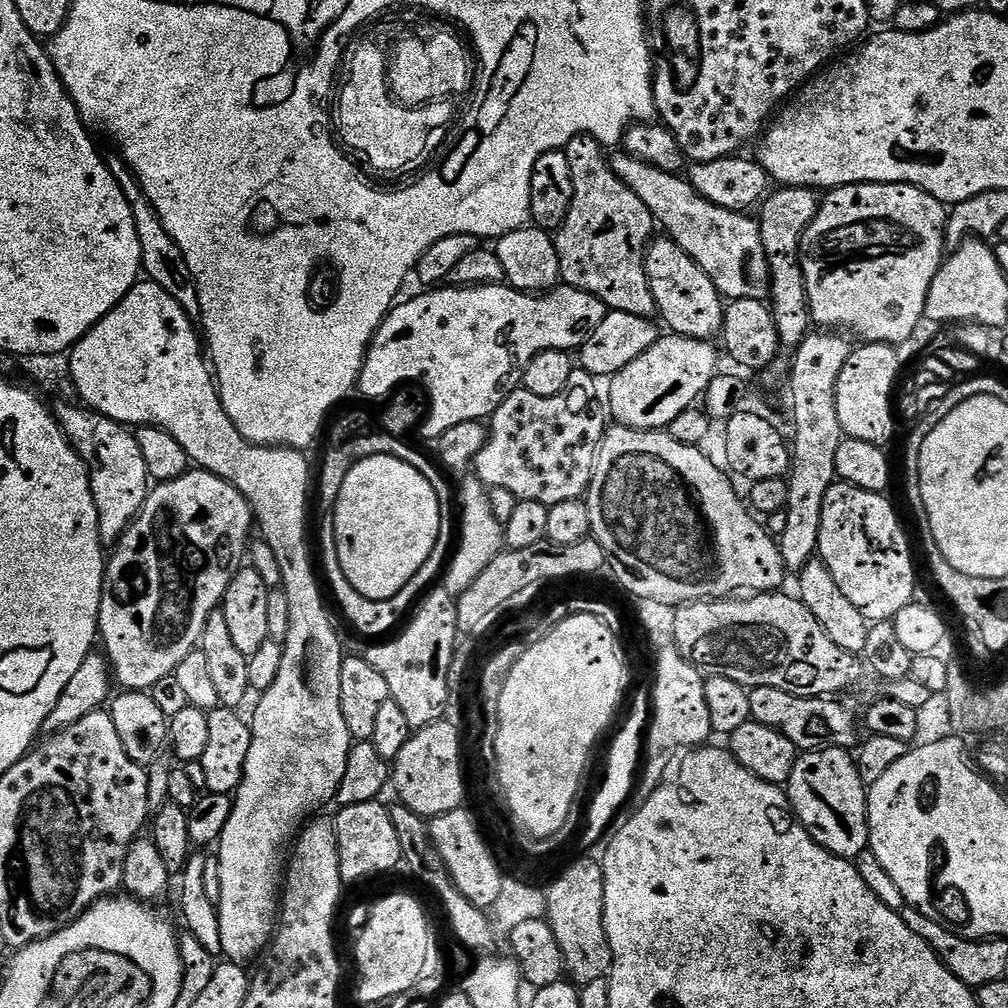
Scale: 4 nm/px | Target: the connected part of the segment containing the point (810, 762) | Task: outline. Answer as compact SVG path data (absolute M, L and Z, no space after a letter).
M819 748L817 752L797 755L786 785L786 795L796 819L818 846L838 858L851 861L869 851L868 788L858 774L851 751Z

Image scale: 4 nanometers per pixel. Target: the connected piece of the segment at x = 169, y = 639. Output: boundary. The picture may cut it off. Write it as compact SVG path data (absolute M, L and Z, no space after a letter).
M189 470L178 478L157 483L149 491L142 510L111 549L104 569L98 636L102 644L104 640L102 651L121 689L148 692L154 682L173 675L186 654L197 651L206 630L206 618L223 605L226 586L245 567L252 532L254 536L248 500L213 472Z

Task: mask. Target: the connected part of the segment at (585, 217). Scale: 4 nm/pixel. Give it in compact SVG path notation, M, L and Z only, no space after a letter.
M576 136L562 151L570 162L574 198L566 222L554 239L560 280L567 287L594 294L609 310L649 318L657 315L654 294L644 269L646 245L653 239L654 221L646 202L630 190L612 169L609 157L595 136Z

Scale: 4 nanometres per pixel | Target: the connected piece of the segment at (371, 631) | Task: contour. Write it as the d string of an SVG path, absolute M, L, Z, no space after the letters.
M330 518L324 520L324 529L320 532L320 556L324 559L324 572L322 568L322 576L326 581L327 591L330 593L330 596L330 591L332 591L332 596L336 599L336 604L340 607L341 614L344 615L362 635L376 636L372 638L384 638L389 634L395 633L401 621L409 615L413 605L425 595L426 589L429 587L427 584L430 583L436 575L436 579L441 575L442 569L446 564L445 557L443 560L440 554L433 554L422 566L422 570L418 570L418 574L414 574L414 578L410 578L410 582L406 582L406 586L402 586L402 590L398 590L398 594L394 594L394 598L390 598L389 600L371 600L362 594L358 594L354 590L354 586L350 586L350 582L346 578L346 574L338 562L336 531L334 530L334 522Z

